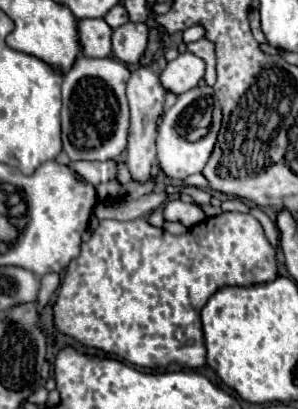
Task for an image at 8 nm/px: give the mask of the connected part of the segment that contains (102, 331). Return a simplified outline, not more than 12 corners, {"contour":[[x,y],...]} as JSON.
{"contour":[[251,214],[181,236],[101,220],[59,332],[135,366],[201,368],[199,312],[275,278]]}

